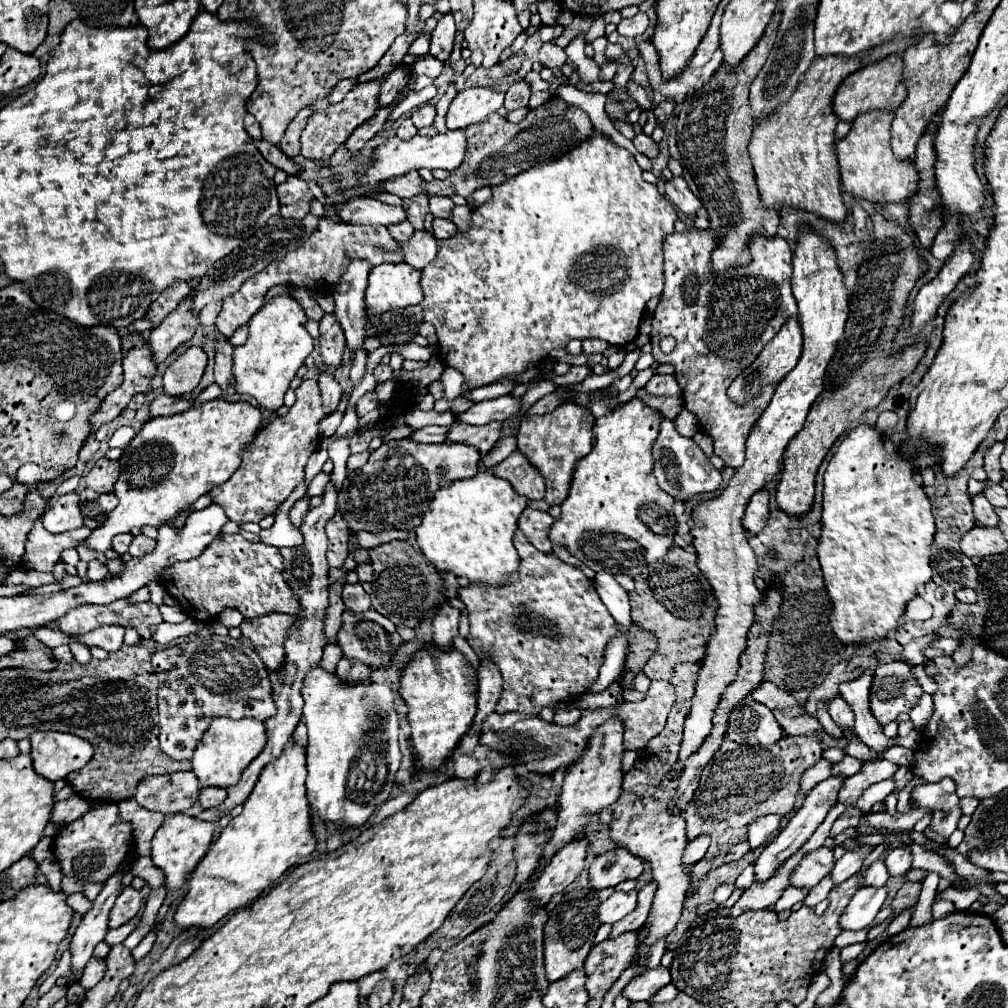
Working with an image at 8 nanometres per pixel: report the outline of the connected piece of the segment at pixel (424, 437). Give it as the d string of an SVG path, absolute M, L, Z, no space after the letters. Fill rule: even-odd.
M425 426L425 428L419 428L413 434L413 440L415 442L425 442L425 444L447 442L447 428L443 428L443 426Z

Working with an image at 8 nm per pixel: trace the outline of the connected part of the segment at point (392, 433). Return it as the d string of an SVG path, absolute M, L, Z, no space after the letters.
M401 424L401 426L395 426L395 428L389 428L387 436L383 438L383 442L391 442L391 440L403 440L403 438L411 438L411 434L415 432L415 428L407 426L407 424Z

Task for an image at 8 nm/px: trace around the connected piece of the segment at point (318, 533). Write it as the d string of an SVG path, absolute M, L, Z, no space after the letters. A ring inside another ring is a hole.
M327 484L325 492L323 492L323 504L313 508L305 520L303 520L303 546L301 548L281 548L281 556L283 556L283 578L287 580L287 584L291 584L291 590L295 592L301 608L299 608L299 624L293 624L293 628L289 628L287 638L285 638L285 662L281 664L279 670L269 672L271 678L271 686L273 686L273 702L277 706L277 714L265 722L267 726L267 746L265 750L247 766L247 770L243 772L239 784L231 786L227 790L227 800L223 806L219 808L211 808L211 810L203 810L199 812L195 818L199 820L207 820L207 822L217 822L225 812L229 814L235 806L243 804L247 800L247 796L251 794L261 770L265 764L277 760L277 756L283 752L285 744L291 740L295 726L301 720L301 708L303 708L303 696L301 696L301 686L303 686L303 678L305 674L315 668L321 662L323 656L323 648L327 646L327 638L325 638L325 618L327 618L327 606L329 606L329 564L327 564L327 536L325 536L325 524L331 518L331 514L335 514L337 510L337 492L333 490L331 484Z

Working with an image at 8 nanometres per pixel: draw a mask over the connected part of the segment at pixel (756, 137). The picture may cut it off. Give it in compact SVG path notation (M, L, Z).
M897 36L879 48L861 52L859 56L817 56L791 98L775 108L773 114L757 120L749 142L749 156L755 166L761 200L767 208L781 210L783 206L793 206L833 222L845 220L847 210L841 200L839 164L835 154L835 126L839 118L831 112L831 96L835 96L835 88L861 66L903 52L911 44L917 44L917 40L919 36Z

